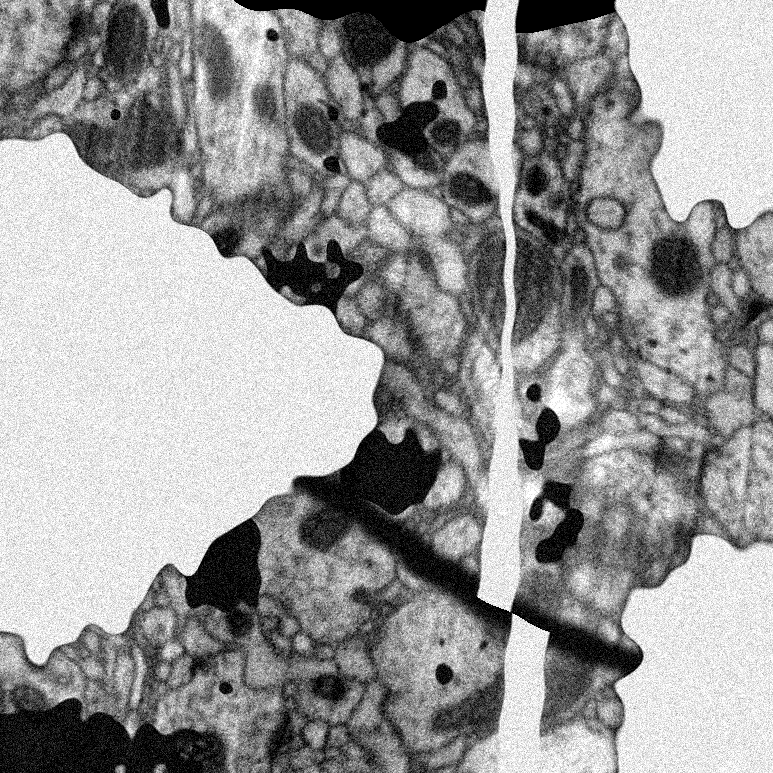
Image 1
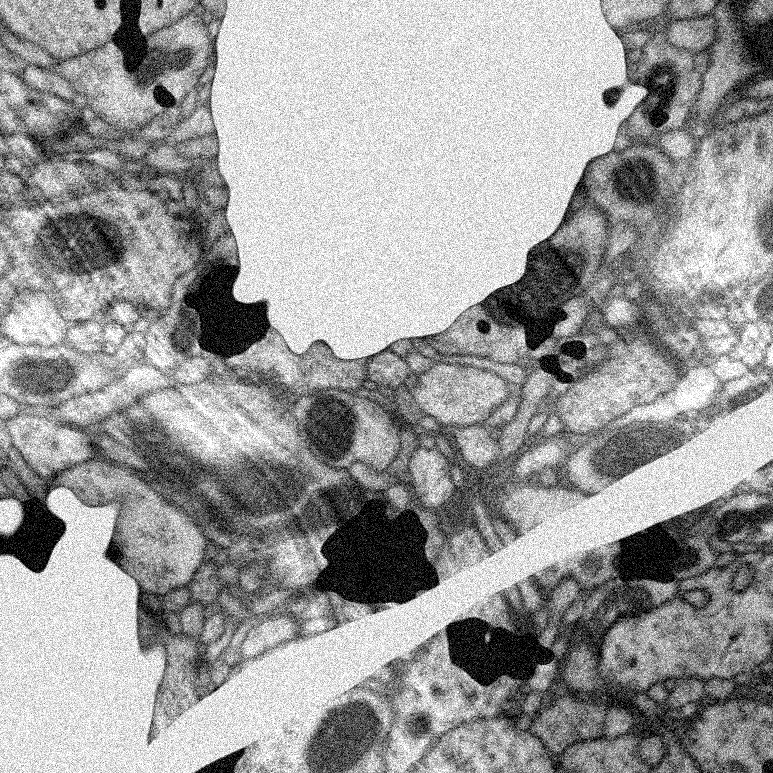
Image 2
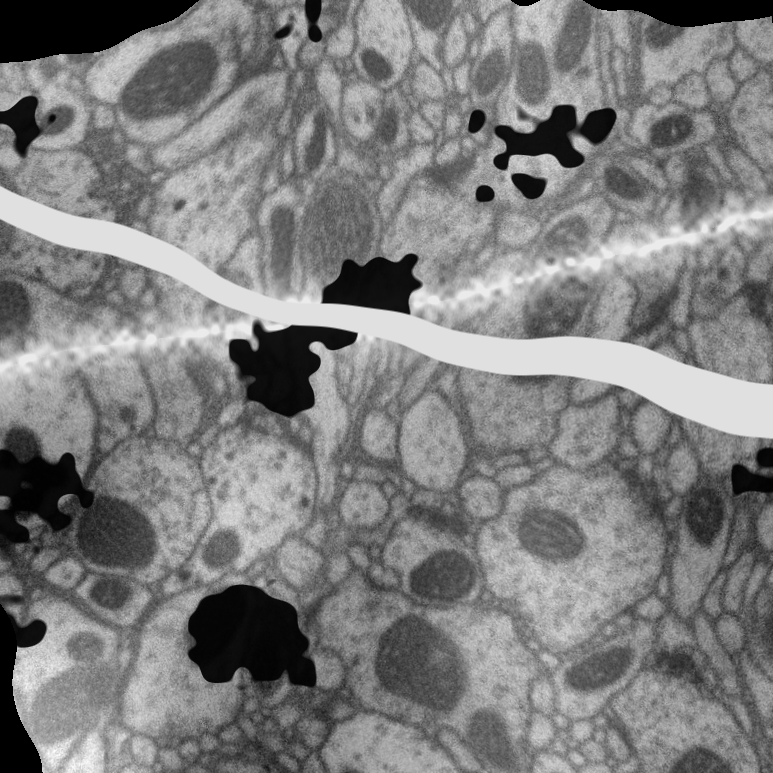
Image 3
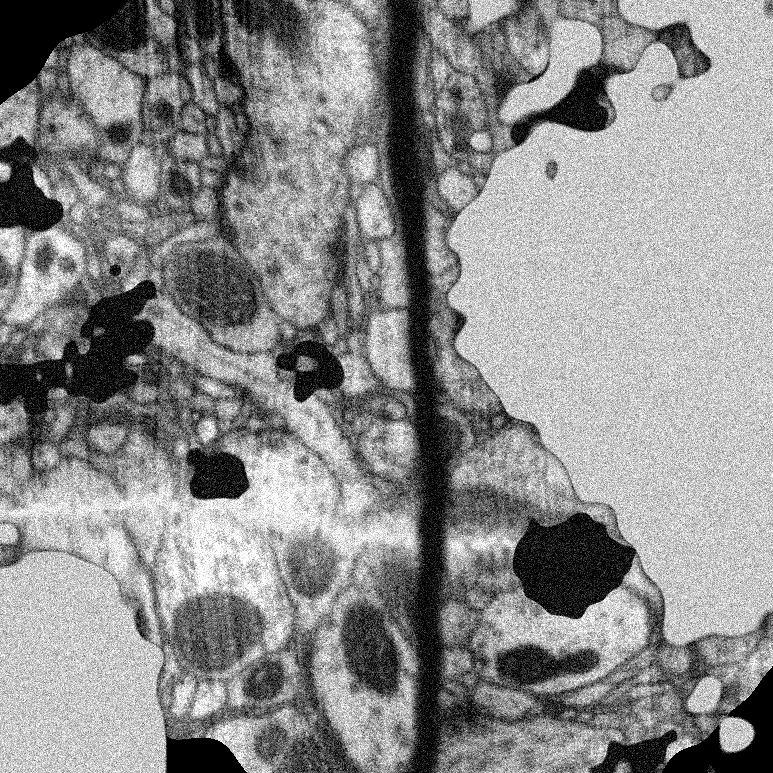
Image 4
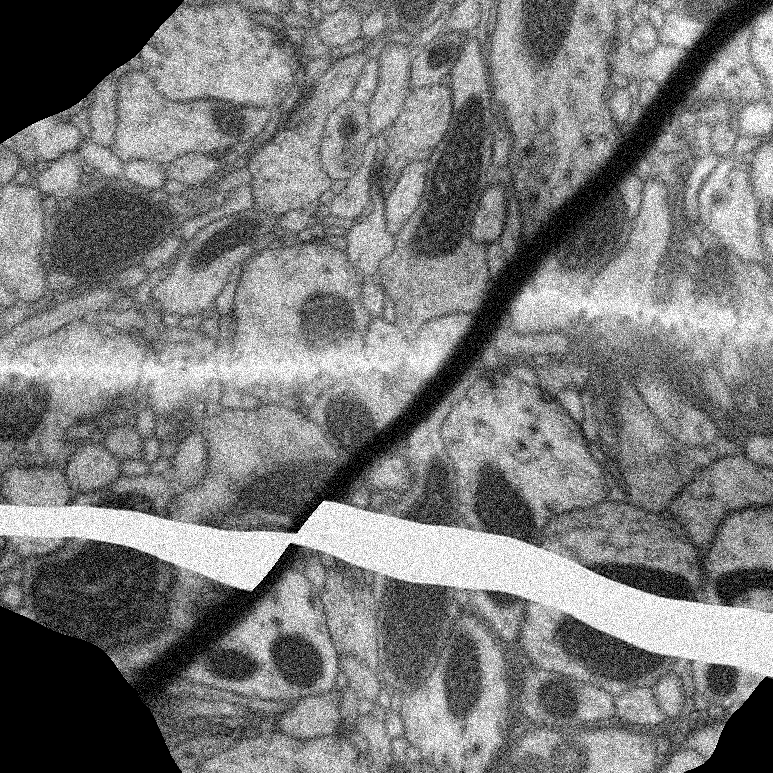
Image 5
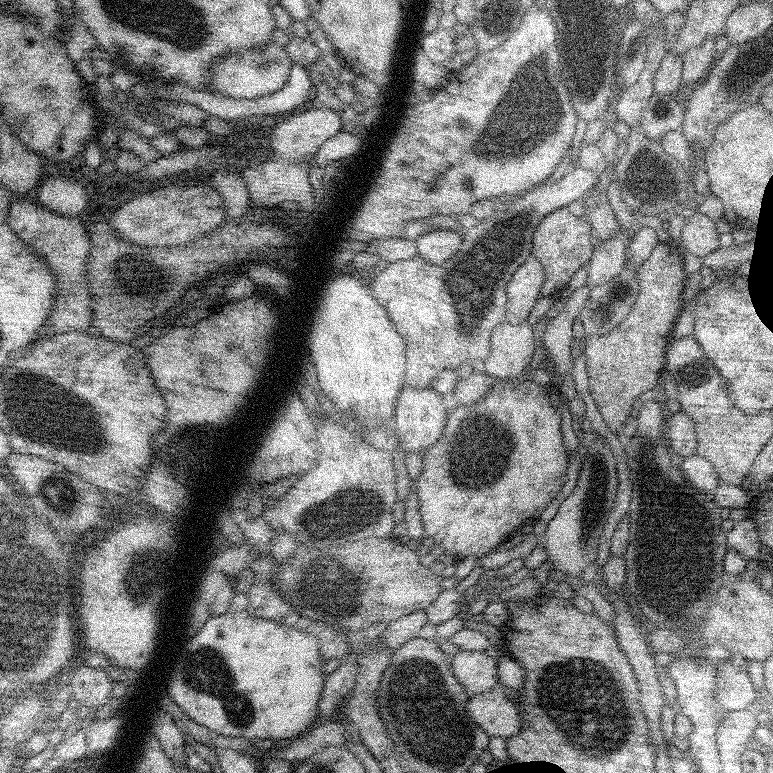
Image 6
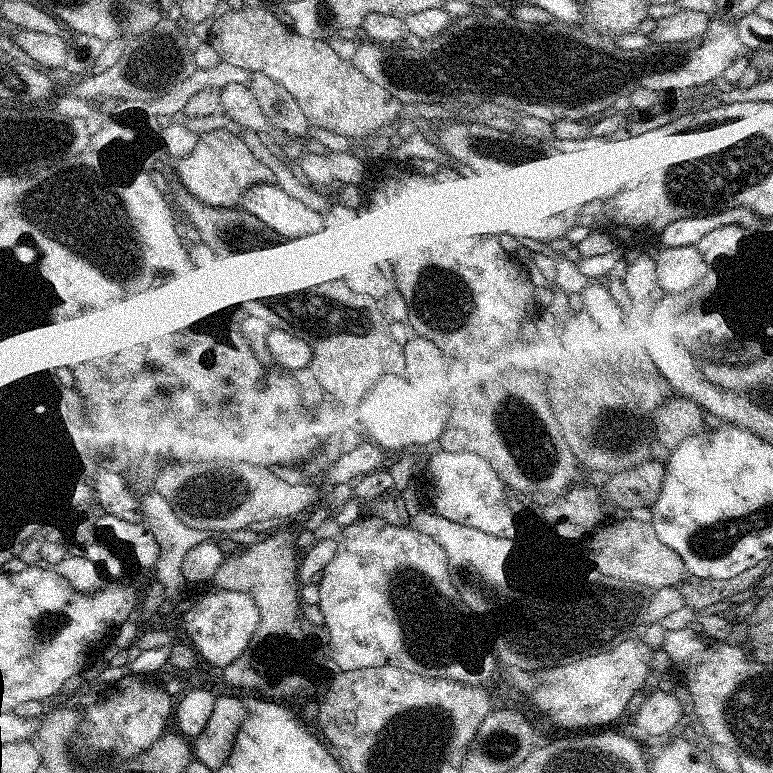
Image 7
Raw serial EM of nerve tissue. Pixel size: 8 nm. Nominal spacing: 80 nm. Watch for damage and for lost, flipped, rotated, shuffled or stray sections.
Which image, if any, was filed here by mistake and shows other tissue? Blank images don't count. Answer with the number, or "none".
none

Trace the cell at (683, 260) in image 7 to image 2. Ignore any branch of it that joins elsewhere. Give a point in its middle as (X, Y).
(86, 337)

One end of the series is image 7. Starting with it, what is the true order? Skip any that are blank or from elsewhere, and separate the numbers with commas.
7, 6, 5, 4, 3, 2, 1

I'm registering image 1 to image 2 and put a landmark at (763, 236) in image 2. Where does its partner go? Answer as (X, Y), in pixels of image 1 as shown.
(262, 137)

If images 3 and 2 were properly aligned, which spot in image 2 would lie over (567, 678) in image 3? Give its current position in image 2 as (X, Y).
(188, 344)

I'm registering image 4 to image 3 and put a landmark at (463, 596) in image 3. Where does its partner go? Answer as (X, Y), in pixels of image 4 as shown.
(458, 447)

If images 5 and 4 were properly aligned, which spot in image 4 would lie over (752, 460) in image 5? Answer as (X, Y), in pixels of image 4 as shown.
(60, 458)

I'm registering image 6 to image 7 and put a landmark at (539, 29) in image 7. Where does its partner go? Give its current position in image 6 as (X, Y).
(721, 556)

